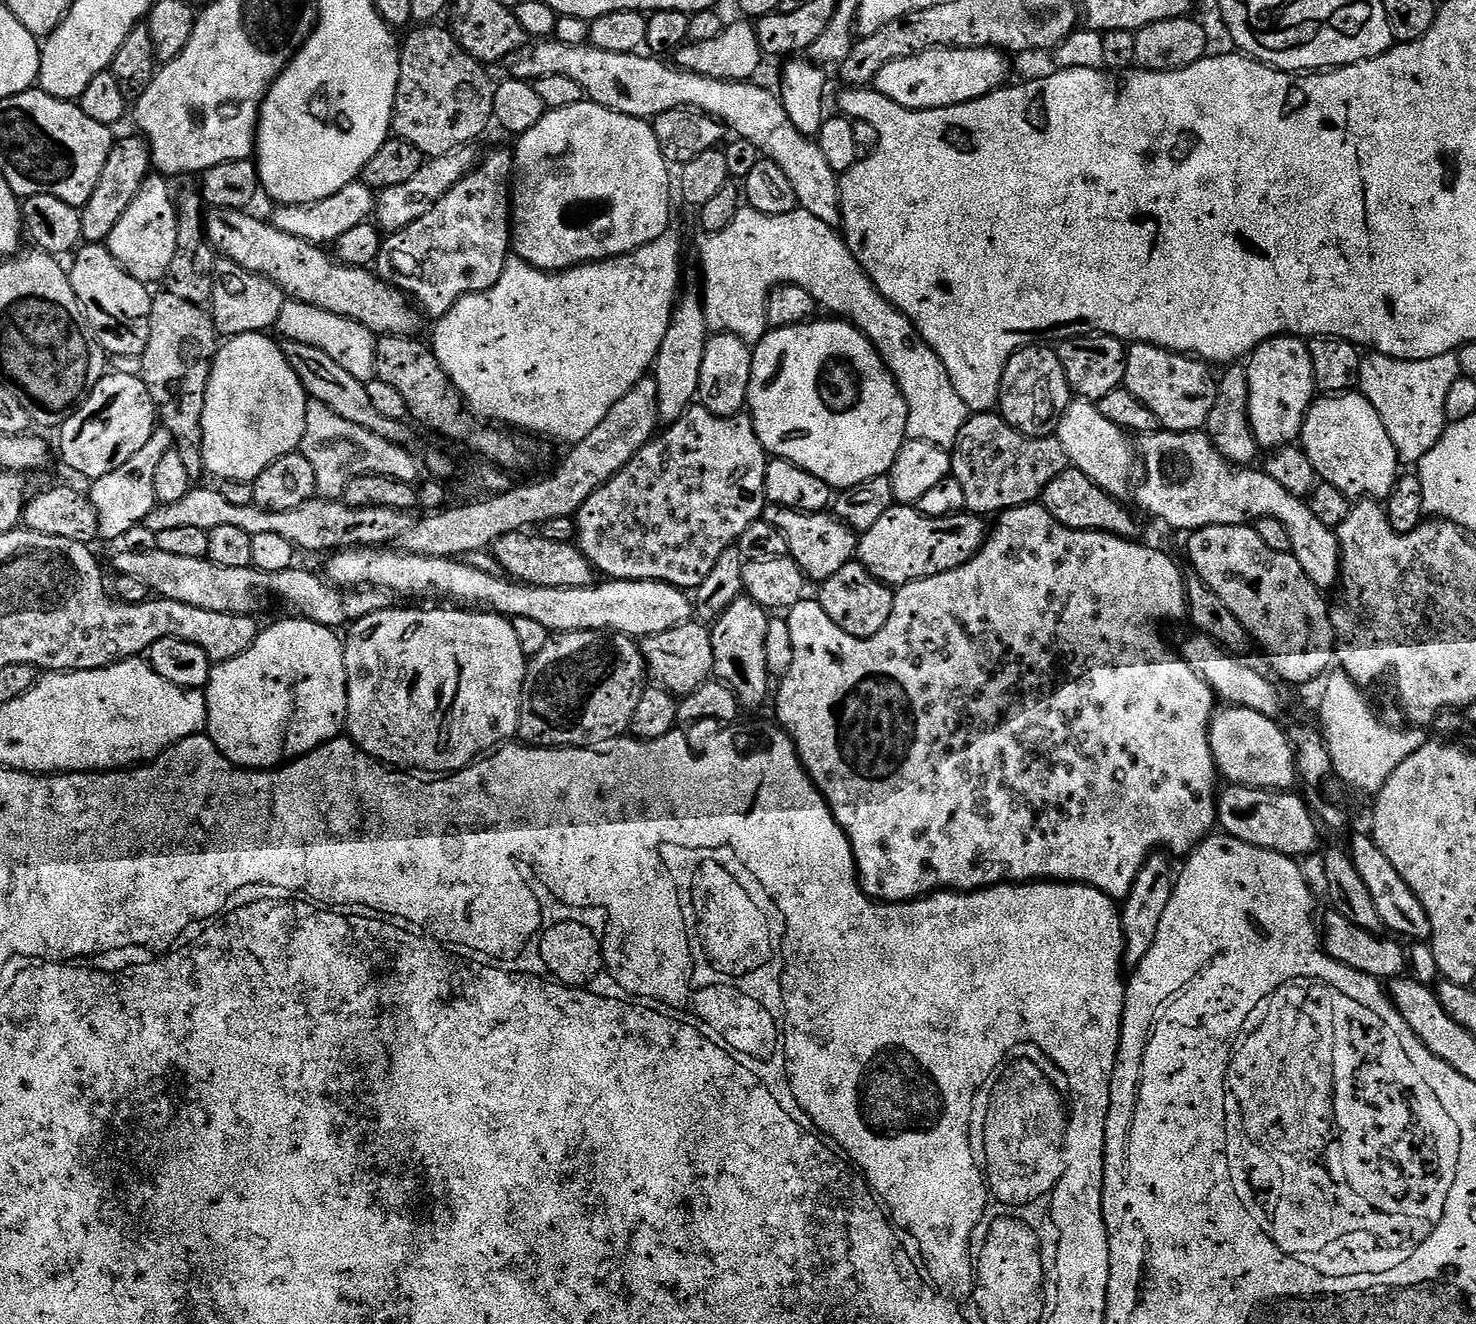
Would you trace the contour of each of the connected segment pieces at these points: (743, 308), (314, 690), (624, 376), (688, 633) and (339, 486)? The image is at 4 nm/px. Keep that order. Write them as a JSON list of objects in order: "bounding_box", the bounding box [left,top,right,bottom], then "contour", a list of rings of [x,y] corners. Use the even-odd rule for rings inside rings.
[{"bounding_box":[700,206,966,442],"contour":[[[744,206],[739,214],[726,226],[726,230],[705,235],[700,244],[700,260],[704,263],[704,313],[708,319],[709,329],[713,333],[733,332],[743,340],[758,342],[769,331],[767,320],[768,296],[780,285],[793,284],[801,287],[814,297],[821,309],[829,308],[829,313],[843,318],[872,339],[872,344],[880,351],[884,364],[892,372],[892,377],[900,384],[908,403],[908,422],[916,428],[921,437],[935,438],[948,442],[960,431],[966,419],[966,409],[954,390],[950,374],[938,358],[932,347],[920,337],[916,325],[906,318],[903,312],[889,302],[876,288],[875,282],[864,273],[854,254],[848,249],[843,235],[833,225],[814,218],[802,207],[797,207],[790,214],[762,214],[758,210]]]},{"bounding_box":[203,622,348,770],"contour":[[[296,622],[300,624],[272,624],[261,631],[260,637],[242,654],[233,660],[221,660],[213,667],[208,687],[203,689],[208,707],[208,726],[206,734],[216,743],[218,750],[230,763],[238,768],[249,770],[275,770],[293,760],[299,760],[301,756],[307,756],[309,752],[337,739],[345,731],[348,722],[348,679],[346,678],[346,662],[344,661],[344,646],[339,636],[333,629],[313,624],[311,622]]]},{"bounding_box":[430,231,680,446],"contour":[[[675,231],[664,232],[654,242],[634,250],[628,256],[616,256],[613,260],[597,260],[594,264],[579,264],[576,268],[567,268],[564,272],[541,272],[539,268],[530,266],[519,256],[509,255],[506,266],[502,270],[502,278],[489,292],[475,292],[464,296],[445,316],[435,321],[436,333],[430,339],[430,347],[438,358],[442,370],[452,379],[452,384],[468,404],[480,416],[489,416],[489,421],[512,430],[523,430],[529,434],[539,434],[541,437],[553,436],[556,440],[565,440],[565,445],[571,446],[582,442],[599,426],[602,418],[610,414],[614,402],[626,394],[638,381],[649,375],[655,365],[656,355],[662,346],[662,338],[666,338],[666,330],[672,321],[672,313],[678,303],[676,291],[680,288],[680,240]]]},{"bounding_box":[642,622,714,697],"contour":[[[689,622],[674,630],[662,634],[643,637],[642,651],[644,663],[657,685],[668,689],[677,697],[689,696],[708,683],[714,672],[714,650],[712,649],[711,631],[703,623]]]},{"bounding_box":[299,399,420,499],"contour":[[[309,399],[306,410],[306,434],[302,438],[299,451],[303,452],[306,458],[310,458],[310,464],[314,466],[314,476],[318,478],[316,490],[323,499],[341,499],[348,483],[359,476],[389,476],[407,484],[416,484],[418,480],[416,475],[419,474],[420,468],[416,465],[415,458],[407,452],[408,450],[407,447],[390,442],[354,422],[346,422],[346,418],[338,418],[338,414],[330,410],[330,406]]]}]

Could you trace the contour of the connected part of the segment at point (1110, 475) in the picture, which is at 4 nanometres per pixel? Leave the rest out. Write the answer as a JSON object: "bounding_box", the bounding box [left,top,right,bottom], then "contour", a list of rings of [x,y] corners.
{"bounding_box":[1058,398,1138,497],"contour":[[[1076,398],[1069,403],[1060,417],[1058,438],[1066,450],[1071,467],[1077,468],[1086,478],[1090,478],[1102,490],[1114,497],[1123,497],[1124,484],[1132,480],[1128,471],[1132,463],[1137,463],[1138,456],[1132,453],[1129,433],[1114,426],[1114,422],[1106,422],[1102,418],[1099,407],[1091,400]]]}

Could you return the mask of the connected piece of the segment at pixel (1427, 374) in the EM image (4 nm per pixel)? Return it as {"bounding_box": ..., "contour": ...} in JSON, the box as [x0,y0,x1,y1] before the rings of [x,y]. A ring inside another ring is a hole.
{"bounding_box":[1357,352,1460,465],"contour":[[[1370,352],[1361,359],[1357,380],[1359,391],[1378,410],[1379,417],[1386,426],[1386,432],[1394,443],[1396,456],[1403,465],[1417,465],[1421,458],[1440,441],[1448,425],[1445,414],[1446,397],[1450,392],[1450,387],[1460,377],[1460,363],[1454,352],[1420,360],[1392,359],[1380,353]]]}

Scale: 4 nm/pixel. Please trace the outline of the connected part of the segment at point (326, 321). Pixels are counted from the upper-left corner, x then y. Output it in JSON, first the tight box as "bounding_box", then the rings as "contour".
{"bounding_box":[275,299,377,382],"contour":[[[285,299],[282,314],[278,314],[276,319],[275,331],[281,332],[284,340],[297,340],[322,350],[322,354],[330,354],[330,358],[334,358],[334,362],[338,362],[338,366],[345,368],[348,373],[354,374],[354,378],[365,382],[376,379],[377,337],[369,328],[350,318],[330,314],[318,306]]]}

